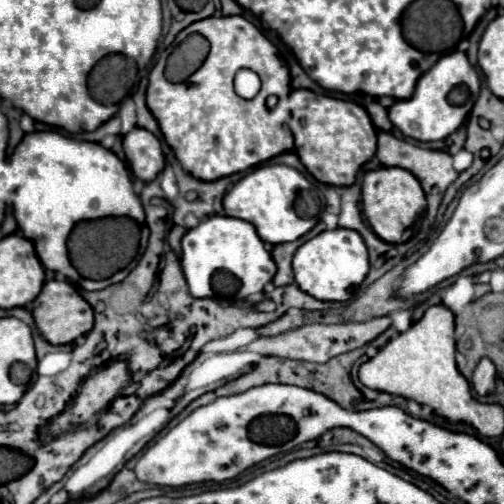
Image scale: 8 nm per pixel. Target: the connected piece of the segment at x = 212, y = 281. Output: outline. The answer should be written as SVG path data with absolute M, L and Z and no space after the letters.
M209 216L191 228L183 240L181 266L189 284L189 292L195 298L225 298L245 300L249 294L261 292L267 282L273 280L277 268L267 252L263 240L257 236L253 224L231 216Z

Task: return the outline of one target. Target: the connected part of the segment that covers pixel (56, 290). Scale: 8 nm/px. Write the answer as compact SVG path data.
M49 280L43 286L41 294L33 302L33 318L41 336L51 344L71 344L93 328L93 308L81 298L73 284L59 280Z

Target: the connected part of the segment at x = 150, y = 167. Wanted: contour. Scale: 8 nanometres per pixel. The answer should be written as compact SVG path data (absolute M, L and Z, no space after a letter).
M133 128L123 138L123 152L135 178L151 182L163 170L165 160L159 140L145 128Z

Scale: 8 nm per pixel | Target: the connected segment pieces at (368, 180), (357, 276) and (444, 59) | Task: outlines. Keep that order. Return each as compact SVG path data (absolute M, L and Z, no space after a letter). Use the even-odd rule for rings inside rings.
M379 168L366 172L363 176L361 202L369 226L377 236L381 236L381 240L389 244L399 244L403 230L409 228L427 208L425 192L419 180L411 172L405 172L405 168Z
M335 228L317 234L299 246L293 256L293 274L295 282L309 296L325 302L345 302L349 300L359 284L369 272L369 256L363 238L355 230Z
M455 50L451 54L441 56L439 62L419 78L415 94L409 100L397 100L389 108L389 120L405 136L415 138L419 142L443 140L465 122L479 96L479 86L479 76L469 64L467 54Z

